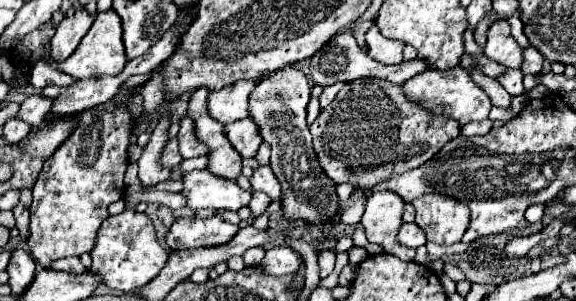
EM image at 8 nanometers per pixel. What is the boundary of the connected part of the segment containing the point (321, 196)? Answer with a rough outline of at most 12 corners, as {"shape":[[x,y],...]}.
{"shape":[[284,67],[248,111],[282,185],[284,217],[328,221],[340,201],[306,123],[308,77]]}

